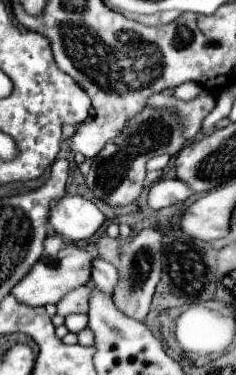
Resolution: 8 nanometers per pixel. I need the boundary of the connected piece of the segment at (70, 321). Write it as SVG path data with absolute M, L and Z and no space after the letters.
M71 313L65 317L65 325L71 333L77 333L81 327L87 325L87 315L85 313Z

